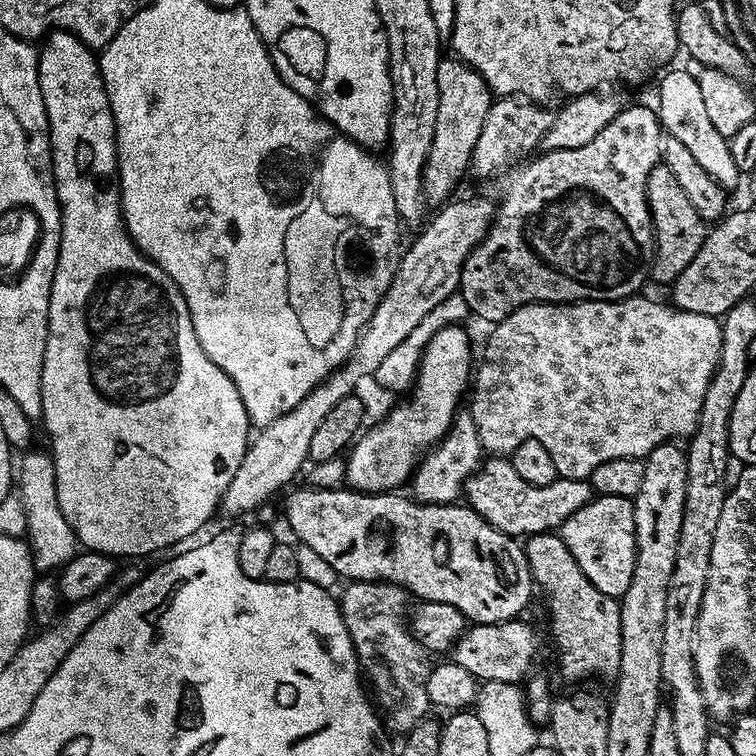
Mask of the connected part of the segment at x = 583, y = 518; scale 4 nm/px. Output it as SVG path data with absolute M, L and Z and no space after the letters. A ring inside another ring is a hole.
M596 496L582 510L574 510L570 518L558 529L558 535L564 539L570 554L574 554L574 562L582 566L582 574L602 590L602 594L610 594L617 598L624 596L630 586L630 578L634 578L634 562L636 561L636 531L634 530L634 506L632 501L617 496Z

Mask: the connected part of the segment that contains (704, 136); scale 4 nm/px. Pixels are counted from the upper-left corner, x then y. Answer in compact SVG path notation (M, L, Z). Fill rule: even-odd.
M685 74L661 78L658 115L665 133L671 139L682 142L682 146L686 146L690 154L694 154L694 160L710 174L710 178L717 180L726 190L732 190L739 180L741 183L742 174L738 166L734 166L734 158L730 154L729 137L718 134L718 130L714 130L710 117L706 115L702 90L698 90L698 82L694 78Z

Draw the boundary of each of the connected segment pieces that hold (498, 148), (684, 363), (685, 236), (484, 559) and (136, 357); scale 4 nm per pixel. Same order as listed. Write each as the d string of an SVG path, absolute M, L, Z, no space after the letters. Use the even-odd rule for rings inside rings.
M523 98L493 99L490 114L486 114L486 126L482 126L482 134L478 134L478 142L474 146L471 175L476 175L480 180L488 180L499 172L504 174L515 169L521 161L531 157L540 148L543 135L550 130L553 120L553 113L544 108L547 107Z
M644 295L626 296L623 300L577 300L574 304L527 304L499 321L475 371L472 405L468 408L479 431L481 447L494 456L508 456L516 449L512 440L520 432L512 432L512 372L520 372L520 368L540 388L540 400L536 400L540 408L532 412L532 420L540 424L540 432L524 432L520 444L530 440L540 442L540 436L544 436L544 396L552 388L552 360L562 368L566 380L570 380L570 390L564 390L564 396L560 396L562 410L568 414L566 438L564 426L560 426L558 434L552 436L550 449L557 477L587 480L602 462L614 458L638 460L658 446L691 437L698 426L706 386L710 386L710 378L720 361L721 321L715 316L683 312L668 302L659 304ZM520 356L524 356L524 364L516 364Z
M663 162L656 164L648 179L648 209L652 215L652 230L656 233L656 255L652 262L651 279L664 286L671 285L690 262L694 262L694 254L702 250L702 242L706 235L706 221L694 210L694 202L686 198L686 190L682 190L678 178Z
M344 486L335 488L307 487L293 487L291 489L293 492L284 500L284 516L288 519L289 530L300 539L299 543L303 547L314 550L329 566L334 566L337 577L348 582L353 580L378 580L389 584L399 584L405 592L413 597L420 596L416 598L421 601L433 600L434 602L442 602L446 606L454 606L464 615L465 621L472 624L501 624L507 620L517 619L521 615L520 611L531 602L532 592L534 593L534 581L532 571L528 569L528 559L524 556L521 541L506 535L504 532L500 532L494 526L490 526L490 522L486 522L474 509L465 506L463 503L421 504L419 500L409 498L407 495L405 495L406 497L396 496L400 494L395 491L370 493L349 490Z
M53 30L39 45L36 69L38 86L42 90L42 102L48 115L52 176L56 179L56 200L60 204L60 253L50 290L48 341L42 366L42 423L48 431L48 440L52 443L50 455L56 475L58 506L62 506L66 522L70 522L77 541L87 551L101 552L113 558L148 556L151 552L160 552L163 548L194 535L218 512L220 500L226 494L226 486L230 486L230 478L234 478L250 443L248 415L234 382L230 382L226 373L214 366L210 358L206 358L206 350L202 350L202 342L198 342L198 334L194 334L190 310L176 283L168 277L166 270L162 270L159 262L145 256L128 236L124 216L120 213L120 182L116 171L116 123L104 89L97 53L87 48L74 34Z

